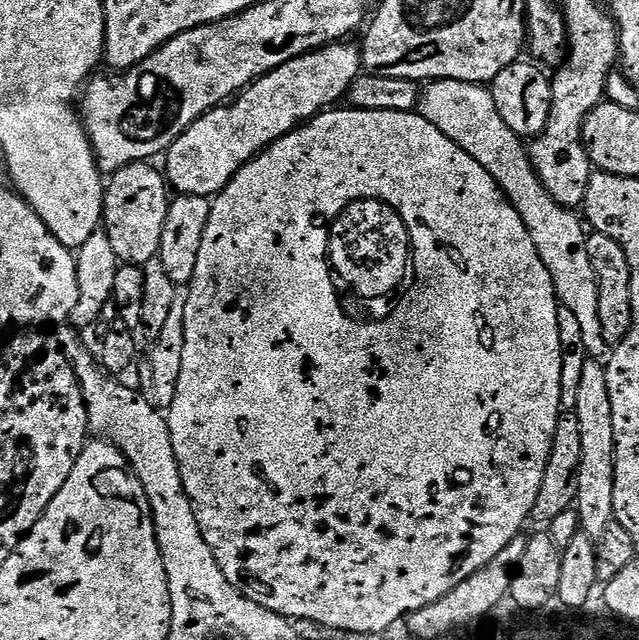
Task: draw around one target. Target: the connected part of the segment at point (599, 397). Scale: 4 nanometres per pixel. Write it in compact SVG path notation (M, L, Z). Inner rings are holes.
M594 358L587 359L578 386L576 417L581 427L582 461L578 472L578 494L575 508L579 514L580 529L593 541L598 542L608 525L614 522L614 420L610 403L609 387L606 385L607 369Z

